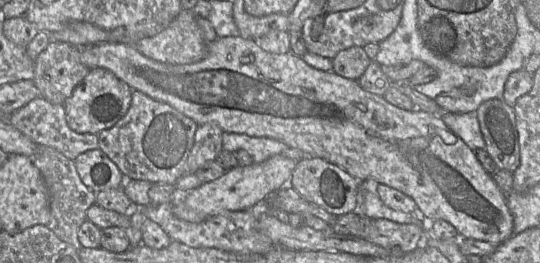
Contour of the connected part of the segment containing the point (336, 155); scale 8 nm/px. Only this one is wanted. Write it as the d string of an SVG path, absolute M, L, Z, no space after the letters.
M220 37L207 43L204 58L191 64L174 65L150 59L140 53L133 44L128 43L99 43L80 48L80 60L89 69L104 68L111 71L117 78L127 83L132 90L140 91L154 100L166 103L194 120L198 125L213 123L223 132L245 134L250 137L267 137L298 149L306 157L322 158L346 170L359 182L375 180L383 183L411 197L416 205L417 212L426 221L445 220L453 225L461 238L471 238L500 244L513 235L513 217L507 205L507 197L500 190L491 174L481 165L475 152L454 133L441 119L423 110L408 111L386 101L382 96L364 90L356 80L344 78L334 71L322 71L308 65L303 58L291 51L285 54L274 54L264 51L255 40L236 37Z

